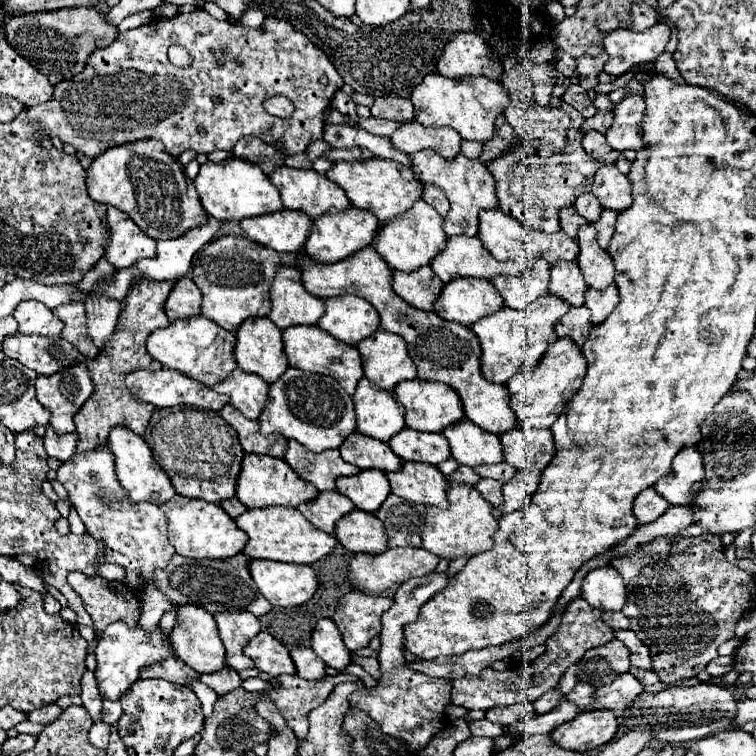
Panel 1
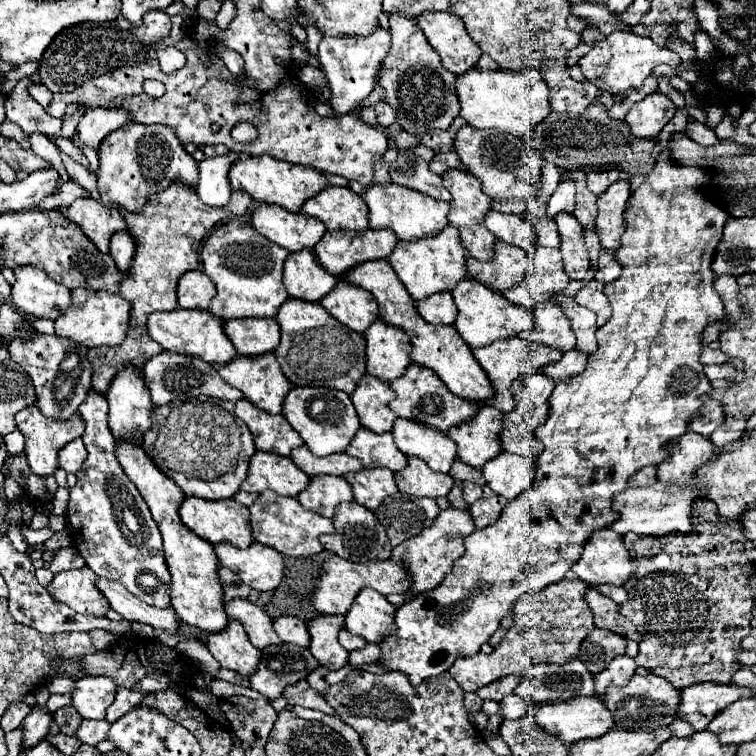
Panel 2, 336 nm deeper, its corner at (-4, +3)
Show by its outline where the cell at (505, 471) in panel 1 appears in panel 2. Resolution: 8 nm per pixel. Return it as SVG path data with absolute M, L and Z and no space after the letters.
M454 460L454 464L452 464L452 470L450 470L450 476L452 478L456 478L456 480L472 480L474 484L484 484L484 474L482 474L482 470L478 470L478 468L470 468L468 464L464 464L462 460Z

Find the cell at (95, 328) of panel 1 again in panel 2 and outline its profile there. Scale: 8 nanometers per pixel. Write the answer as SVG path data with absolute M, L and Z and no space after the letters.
M128 230L116 232L110 240L110 256L114 258L120 272L128 270L128 266L132 262L132 254L134 254L134 242L132 242Z

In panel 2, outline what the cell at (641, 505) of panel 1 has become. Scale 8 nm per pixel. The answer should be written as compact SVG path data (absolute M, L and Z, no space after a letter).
M644 466L642 470L638 470L638 472L628 480L628 486L630 486L630 488L652 486L654 482L656 482L656 468L654 468L654 466Z

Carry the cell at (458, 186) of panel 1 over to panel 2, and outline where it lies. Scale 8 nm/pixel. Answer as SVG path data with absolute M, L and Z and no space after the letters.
M446 170L442 174L442 182L444 188L452 194L452 202L450 202L450 214L448 220L450 224L454 224L460 230L460 240L464 244L464 248L468 250L470 256L478 258L478 260L490 260L494 256L494 244L496 244L496 236L492 232L486 230L484 226L484 216L492 210L492 198L488 198L488 194L482 192L480 182L462 170Z

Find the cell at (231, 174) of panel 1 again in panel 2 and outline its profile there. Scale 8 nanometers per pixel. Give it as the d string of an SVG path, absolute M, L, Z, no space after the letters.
M248 156L246 160L238 160L232 164L232 170L228 172L230 188L232 190L244 190L258 202L278 204L290 212L300 212L302 204L312 198L316 192L326 188L326 178L310 166L298 166L284 160L276 160L272 156Z

